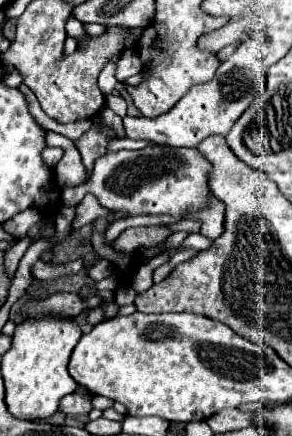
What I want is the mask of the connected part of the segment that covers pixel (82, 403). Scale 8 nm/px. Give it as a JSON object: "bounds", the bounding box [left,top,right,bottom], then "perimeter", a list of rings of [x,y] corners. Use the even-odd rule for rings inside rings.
{"bounds":[59,393,91,415],"perimeter":[[[71,393],[61,399],[59,409],[67,415],[85,415],[91,411],[91,401],[87,397],[81,397],[77,393]]]}

